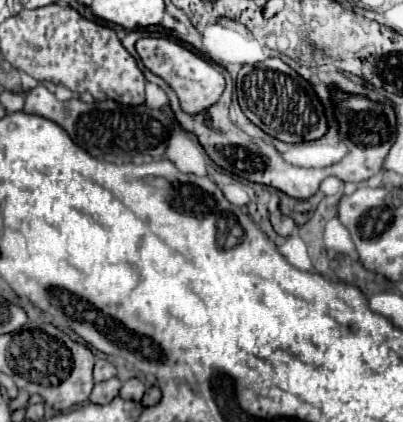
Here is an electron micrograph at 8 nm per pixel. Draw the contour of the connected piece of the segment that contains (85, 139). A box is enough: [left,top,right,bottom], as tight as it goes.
[24,83,170,159]

